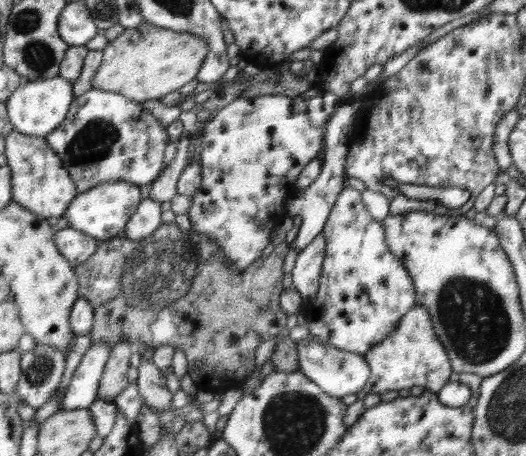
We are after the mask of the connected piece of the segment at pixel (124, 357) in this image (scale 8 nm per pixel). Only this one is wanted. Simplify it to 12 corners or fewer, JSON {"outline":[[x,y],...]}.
{"outline":[[128,339],[112,348],[98,399],[116,398],[129,385],[134,347]]}

